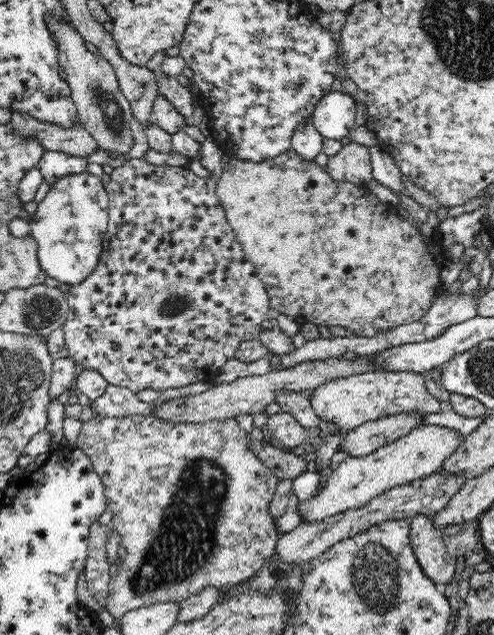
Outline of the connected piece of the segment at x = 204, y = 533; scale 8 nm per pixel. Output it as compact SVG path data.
M153 414L131 416L101 416L96 415L83 423L83 428L75 448L80 448L93 463L97 474L101 477L106 490L106 503L113 512L111 525L121 537L121 544L125 547L126 556L121 559L121 566L117 576L111 578L111 588L103 603L103 608L114 618L121 618L128 610L135 610L155 603L173 602L180 604L182 600L200 593L207 587L222 590L238 589L246 580L261 570L267 559L274 554L278 543L278 533L274 519L269 514L269 502L273 498L276 486L280 481L250 447L253 434L245 431L237 418L225 420L211 420L205 422L179 422L178 420L163 420Z

